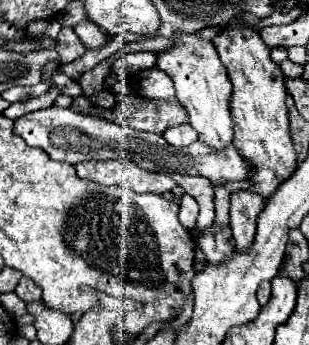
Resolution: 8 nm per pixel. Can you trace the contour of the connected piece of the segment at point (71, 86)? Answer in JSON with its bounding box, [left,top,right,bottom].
[54,72,82,98]

